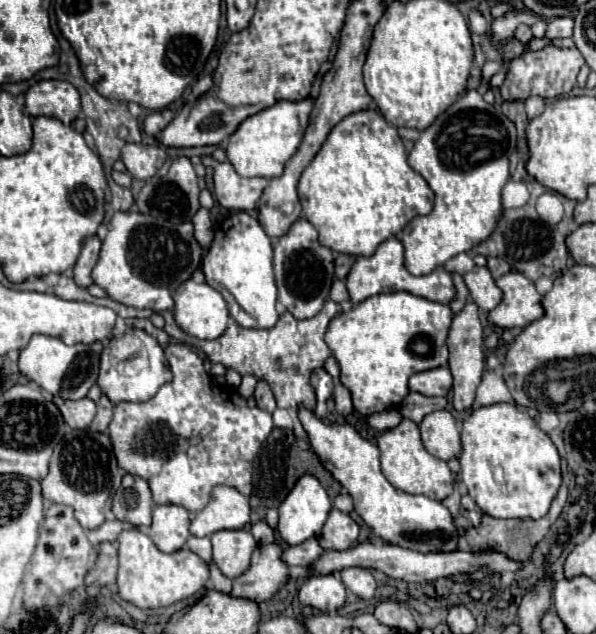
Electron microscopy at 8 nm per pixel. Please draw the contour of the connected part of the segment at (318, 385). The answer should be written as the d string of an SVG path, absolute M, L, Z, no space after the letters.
M317 368L311 374L311 386L317 396L317 412L321 414L321 410L325 410L325 402L333 394L333 378L325 372L325 368Z

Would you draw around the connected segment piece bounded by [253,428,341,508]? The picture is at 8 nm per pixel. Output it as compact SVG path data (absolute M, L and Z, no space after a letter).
M275 428L269 434L269 438L265 440L265 444L263 444L263 448L255 460L253 496L257 498L257 504L263 508L277 508L285 500L289 490L295 486L295 480L299 476L303 476L305 472L313 474L325 486L325 490L331 498L341 492L341 484L329 474L329 470L325 470L325 466L321 464L321 460L317 458L317 454L309 446L301 446L291 430Z

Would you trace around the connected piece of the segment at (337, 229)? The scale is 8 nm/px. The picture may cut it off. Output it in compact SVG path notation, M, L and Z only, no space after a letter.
M361 110L343 118L329 132L321 150L299 178L299 200L303 206L301 214L315 226L323 246L351 256L369 256L381 242L399 234L415 216L431 212L433 190L425 178L407 164L407 152L397 128L377 110Z

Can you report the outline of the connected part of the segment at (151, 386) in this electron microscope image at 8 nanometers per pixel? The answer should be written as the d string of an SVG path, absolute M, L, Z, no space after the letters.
M131 328L125 334L117 334L109 340L101 354L101 370L99 370L99 388L109 396L113 404L117 402L145 402L149 400L165 382L173 378L167 358L163 356L163 348L155 338L151 338L145 330Z

